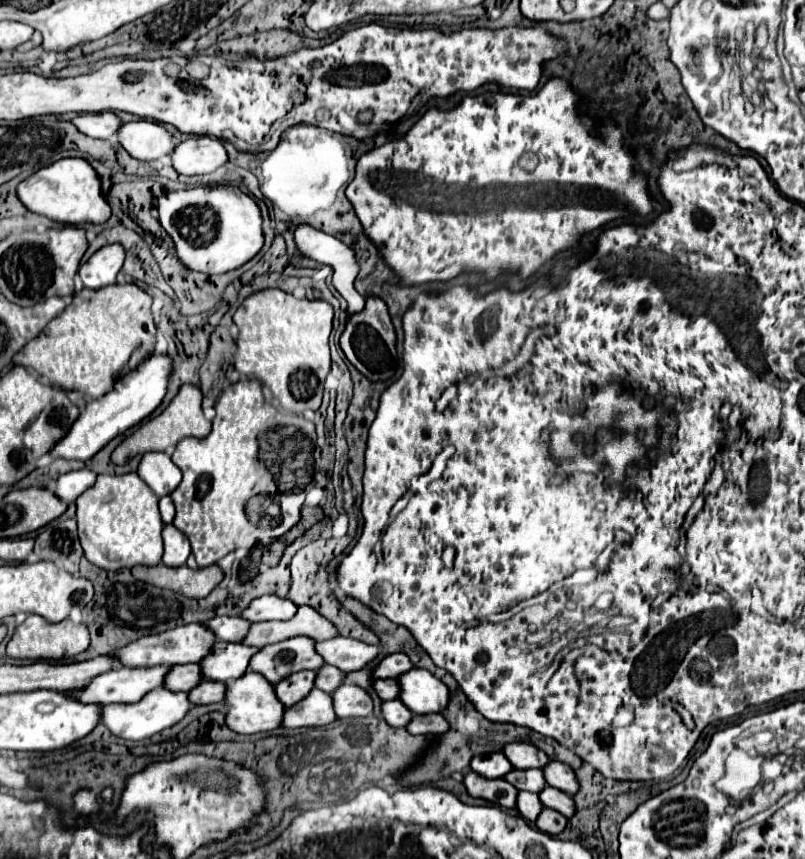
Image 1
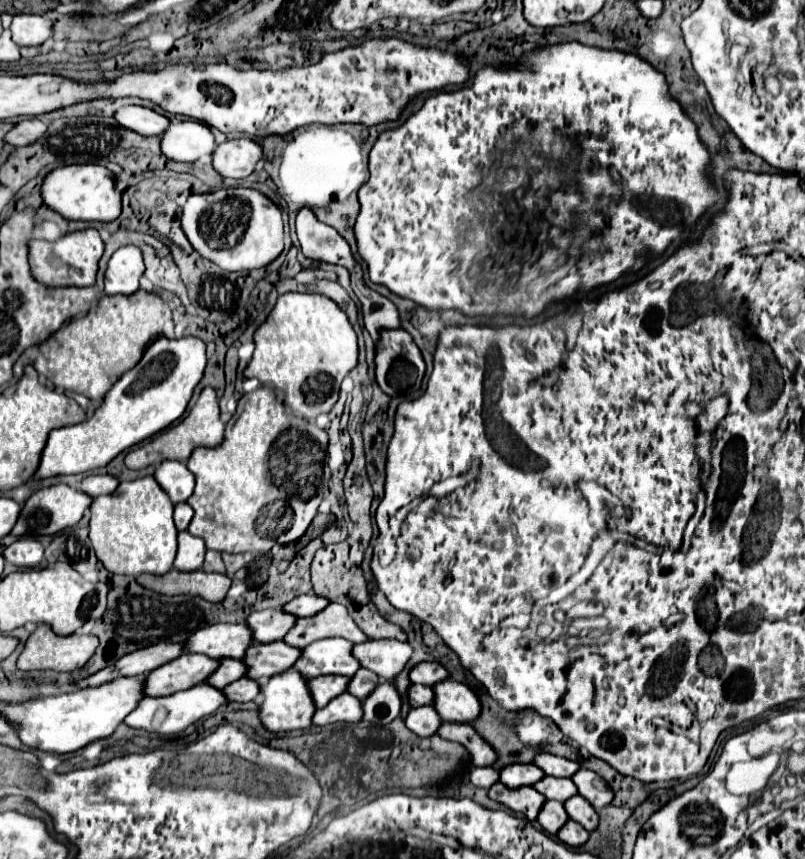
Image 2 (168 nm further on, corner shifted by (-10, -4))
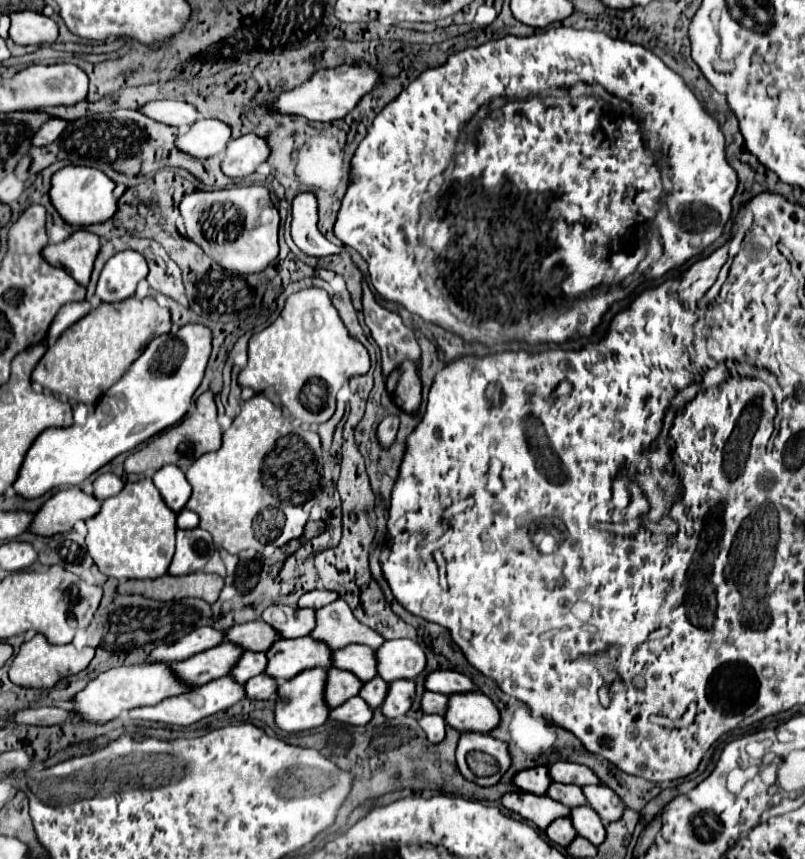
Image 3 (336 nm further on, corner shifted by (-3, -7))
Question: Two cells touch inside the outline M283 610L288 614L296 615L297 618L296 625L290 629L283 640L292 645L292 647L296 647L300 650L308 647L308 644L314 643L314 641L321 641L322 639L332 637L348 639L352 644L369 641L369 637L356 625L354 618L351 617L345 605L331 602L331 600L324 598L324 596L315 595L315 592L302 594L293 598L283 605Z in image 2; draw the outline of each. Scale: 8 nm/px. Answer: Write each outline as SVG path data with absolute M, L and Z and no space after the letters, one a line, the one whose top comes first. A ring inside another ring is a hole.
M315 592L302 594L283 605L283 610L296 618L310 617L326 609L331 600L324 596L315 595Z
M331 602L326 609L310 617L297 618L296 625L284 637L284 641L300 650L314 641L332 637L348 639L352 644L365 643L369 637L356 625L347 607Z

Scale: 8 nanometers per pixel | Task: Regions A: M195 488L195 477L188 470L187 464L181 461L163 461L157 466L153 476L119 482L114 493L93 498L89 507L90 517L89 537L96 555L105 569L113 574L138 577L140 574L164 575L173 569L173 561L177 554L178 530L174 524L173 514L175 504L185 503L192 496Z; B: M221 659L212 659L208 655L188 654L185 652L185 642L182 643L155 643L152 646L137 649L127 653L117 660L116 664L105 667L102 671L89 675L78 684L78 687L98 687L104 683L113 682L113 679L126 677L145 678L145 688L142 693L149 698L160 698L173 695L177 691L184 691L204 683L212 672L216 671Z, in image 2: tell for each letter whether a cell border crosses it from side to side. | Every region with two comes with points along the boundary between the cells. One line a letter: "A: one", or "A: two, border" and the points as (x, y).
A: two, border (153, 475), (157, 484), (175, 503)
B: two, border (185, 653), (154, 668), (144, 677)

